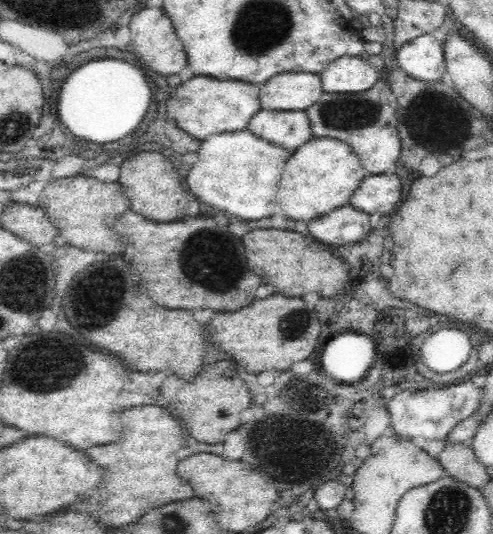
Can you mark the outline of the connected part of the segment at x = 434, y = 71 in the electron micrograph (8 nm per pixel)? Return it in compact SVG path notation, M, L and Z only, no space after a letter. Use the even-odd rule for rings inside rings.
M430 33L416 36L397 49L396 61L413 79L440 81L445 72L444 45Z

